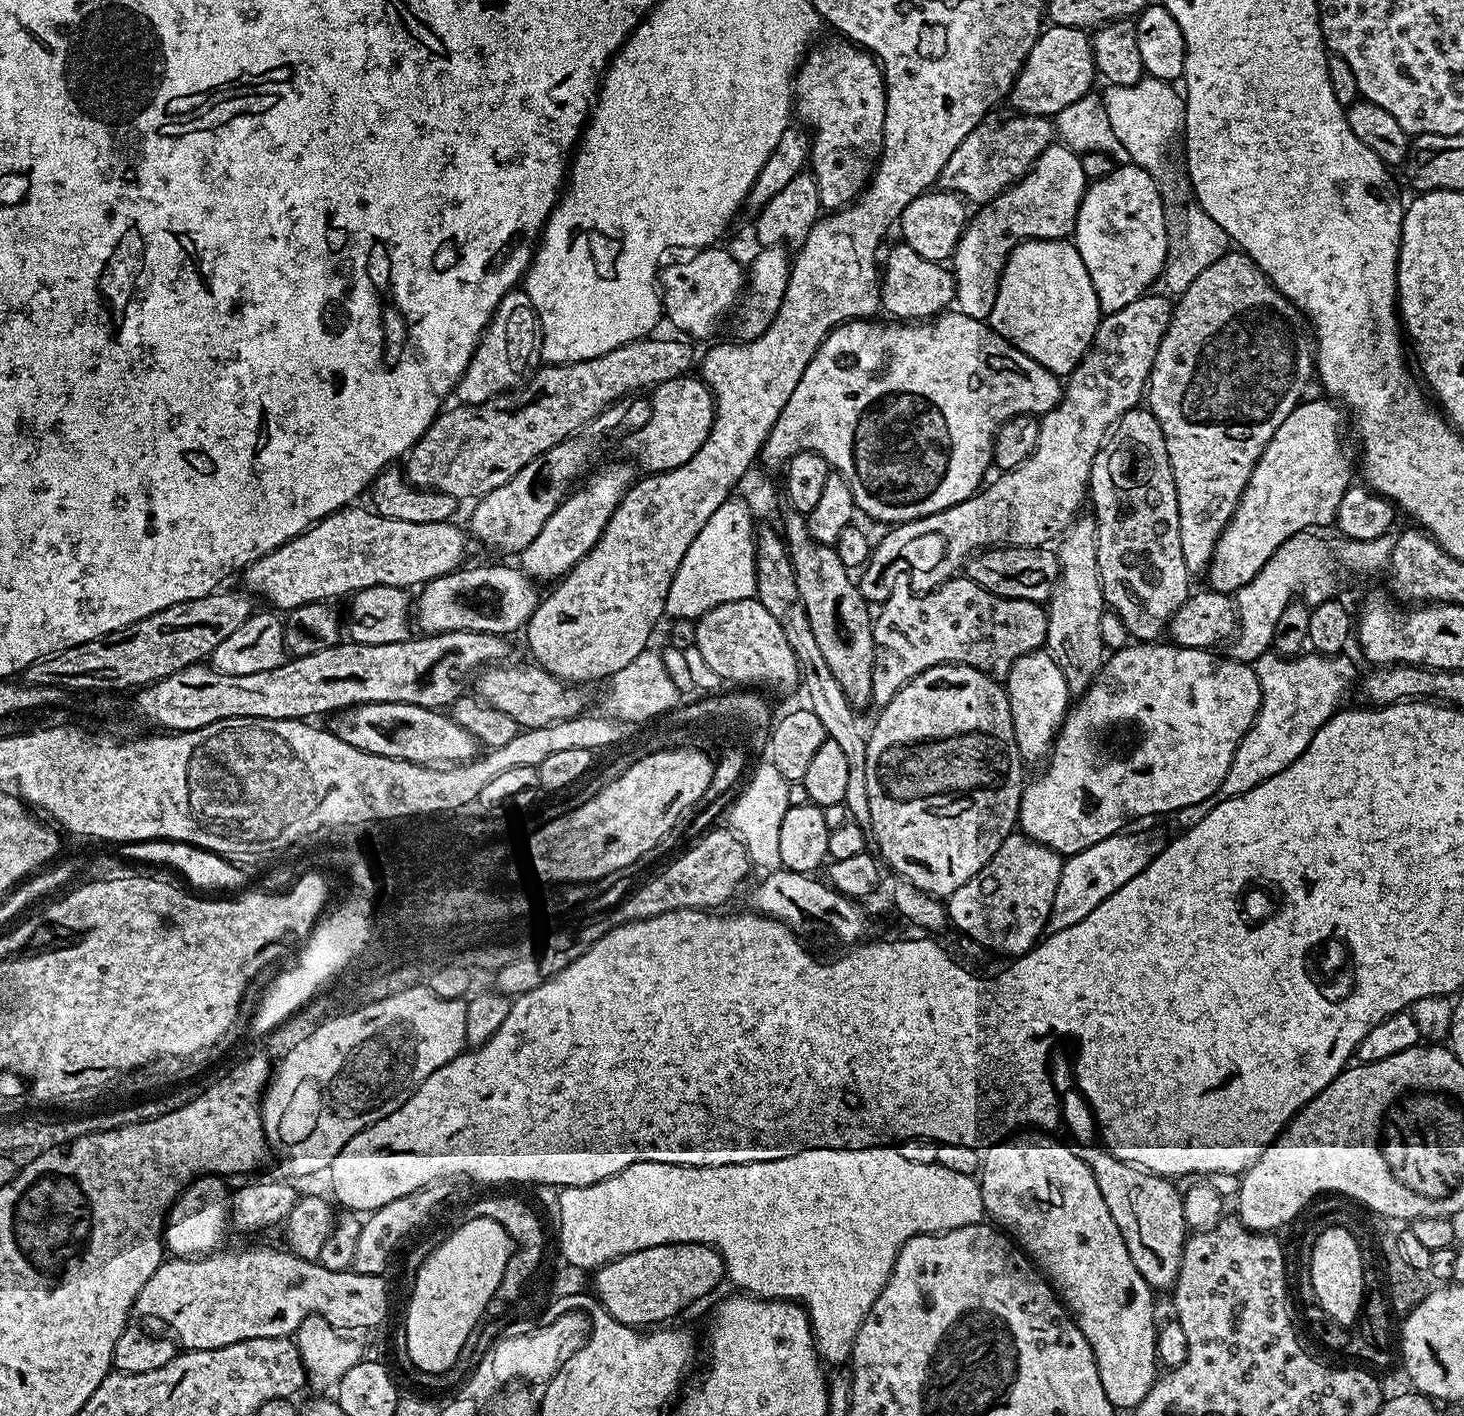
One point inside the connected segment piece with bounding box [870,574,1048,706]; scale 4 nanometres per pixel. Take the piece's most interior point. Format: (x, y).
(956, 623)

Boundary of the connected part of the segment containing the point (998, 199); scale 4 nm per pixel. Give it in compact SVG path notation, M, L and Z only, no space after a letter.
M1054 142L1042 150L1034 166L1018 183L997 194L989 204L975 209L950 257L950 271L956 283L954 304L959 312L987 321L990 310L994 310L1000 273L1021 240L1063 240L1075 233L1080 203L1090 183L1080 160L1083 159L1065 144Z

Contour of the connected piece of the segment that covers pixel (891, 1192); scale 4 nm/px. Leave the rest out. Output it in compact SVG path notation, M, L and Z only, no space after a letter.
M885 1146L883 1148L863 1148L862 1150L846 1150L845 1148L815 1148L814 1150L802 1150L798 1154L790 1154L790 1158L778 1158L777 1160L767 1160L766 1162L750 1162L749 1164L727 1164L726 1166L686 1166L685 1164L667 1164L666 1162L634 1162L634 1166L626 1166L626 1170L622 1170L618 1174L614 1174L610 1178L606 1178L602 1182L594 1182L590 1186L578 1186L577 1188L562 1188L559 1189L560 1195L560 1252L564 1255L563 1263L580 1267L585 1270L595 1270L601 1268L603 1264L608 1264L611 1260L622 1258L626 1254L634 1254L638 1250L646 1250L650 1246L662 1246L663 1244L710 1244L713 1245L720 1257L724 1260L724 1270L726 1273L727 1283L732 1283L733 1289L739 1290L741 1293L758 1296L762 1300L791 1300L800 1305L808 1314L808 1319L812 1321L812 1333L816 1339L816 1351L820 1354L820 1359L825 1365L849 1363L852 1355L852 1344L856 1340L858 1330L862 1326L862 1322L866 1318L866 1314L870 1310L870 1306L874 1306L874 1302L878 1298L878 1294L882 1294L882 1286L886 1286L886 1282L892 1273L892 1267L896 1261L896 1255L900 1252L902 1245L910 1238L922 1236L926 1232L949 1232L955 1228L961 1228L967 1224L978 1224L985 1219L986 1213L984 1203L982 1202L982 1190L980 1189L980 1181L975 1175L966 1176L962 1172L958 1172L954 1168L947 1168L944 1162L927 1164L922 1166L919 1162L906 1162L906 1158L902 1158L899 1147Z

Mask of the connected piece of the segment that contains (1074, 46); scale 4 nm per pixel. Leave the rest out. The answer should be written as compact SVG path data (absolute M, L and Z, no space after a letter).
M1049 25L1031 47L1023 70L1016 76L1008 95L1013 111L1019 115L1053 117L1093 89L1097 77L1092 43L1085 29Z

